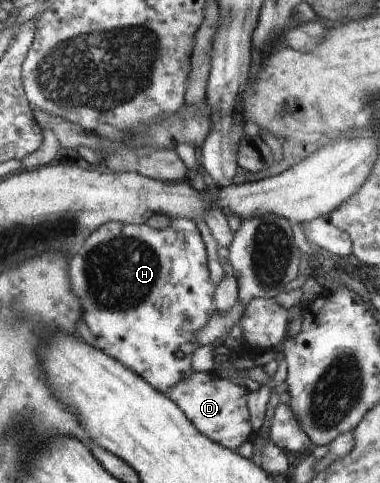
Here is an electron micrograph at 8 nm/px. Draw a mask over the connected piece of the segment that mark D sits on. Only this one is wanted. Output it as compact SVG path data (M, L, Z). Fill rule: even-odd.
M194 372L190 378L182 380L174 386L166 395L184 412L184 415L197 427L200 433L209 437L222 447L237 451L242 443L253 437L250 425L250 413L246 406L249 391L235 383L231 383L228 378L218 377L212 373Z

